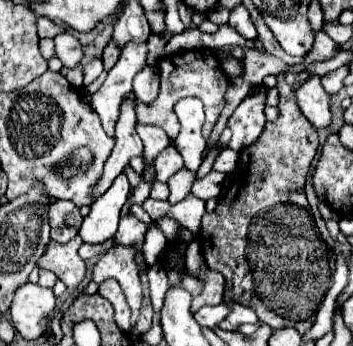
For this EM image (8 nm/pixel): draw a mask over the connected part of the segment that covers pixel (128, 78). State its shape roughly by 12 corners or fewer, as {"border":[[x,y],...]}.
{"border":[[127,45],[105,83],[91,95],[103,129],[115,123],[133,77],[145,67],[147,45]]}

